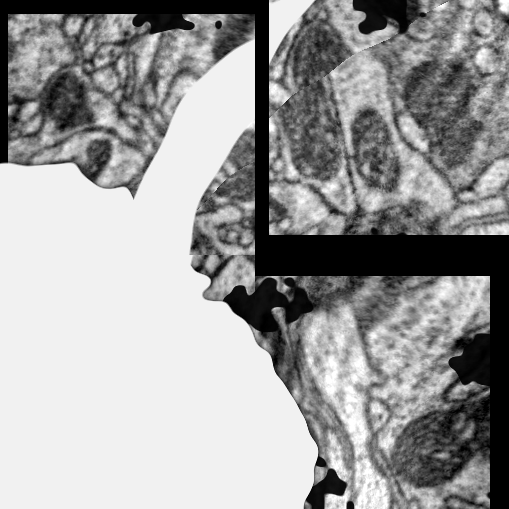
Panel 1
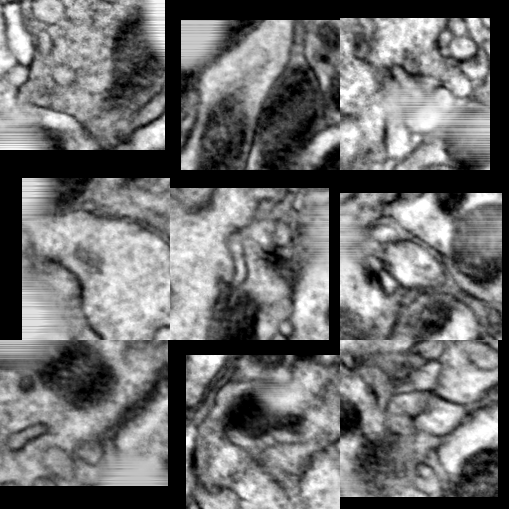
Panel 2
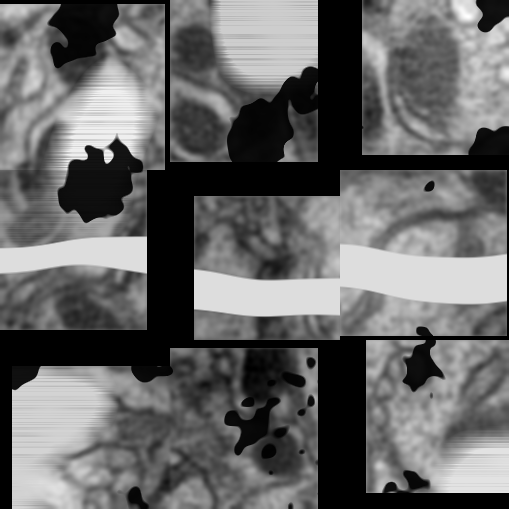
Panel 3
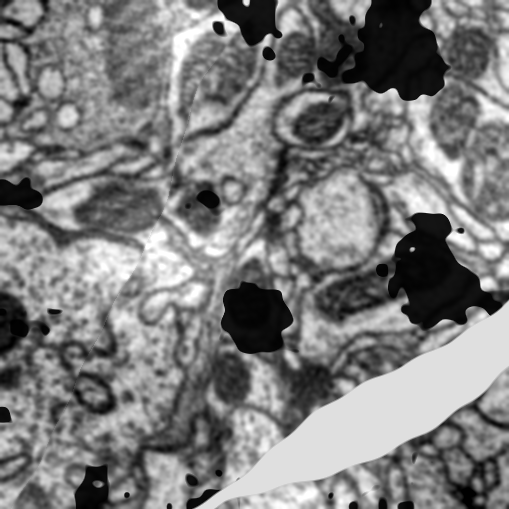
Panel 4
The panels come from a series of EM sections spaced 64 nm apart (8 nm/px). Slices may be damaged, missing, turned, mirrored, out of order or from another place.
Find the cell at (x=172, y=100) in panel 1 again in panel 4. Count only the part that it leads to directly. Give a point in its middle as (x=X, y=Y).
(x=314, y=119)

